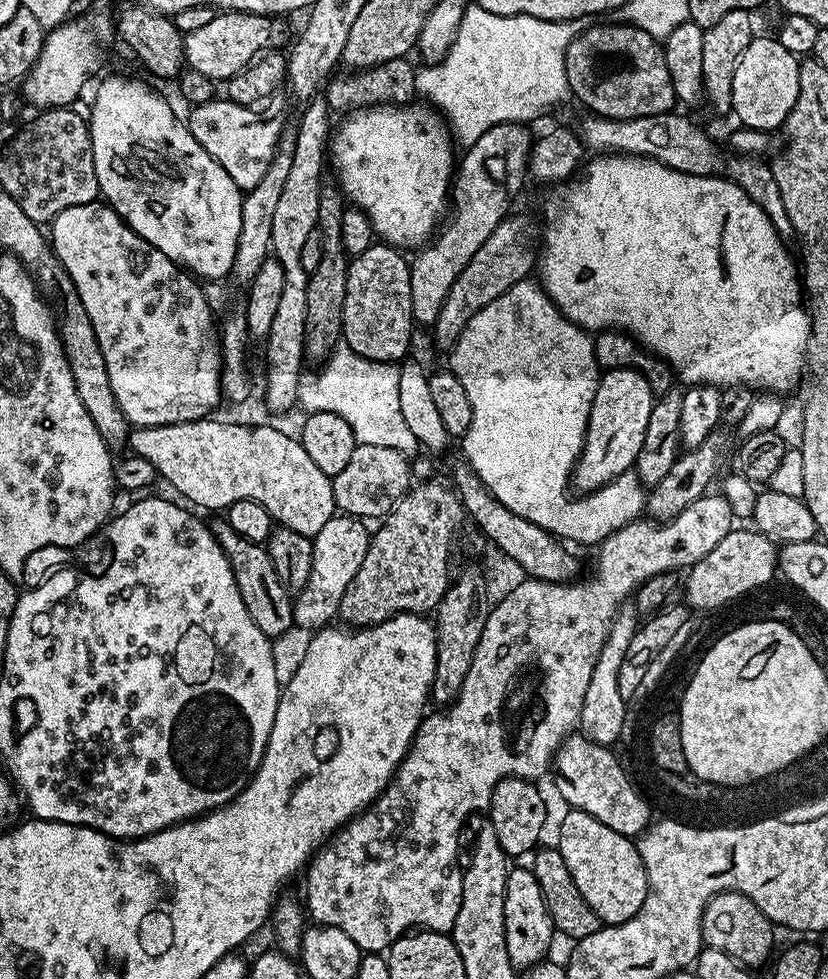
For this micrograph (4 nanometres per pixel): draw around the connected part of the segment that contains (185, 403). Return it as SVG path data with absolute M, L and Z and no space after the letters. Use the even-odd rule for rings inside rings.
M107 203L70 206L70 210L62 210L51 220L51 228L50 247L74 282L82 306L86 306L102 358L106 358L110 390L114 390L114 398L129 425L144 428L203 420L212 412L211 408L222 404L222 361L214 335L214 308L206 302L201 285L166 254L143 240Z

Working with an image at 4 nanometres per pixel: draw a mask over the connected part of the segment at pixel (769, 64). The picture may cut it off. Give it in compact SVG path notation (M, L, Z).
M757 35L746 46L746 54L734 70L734 90L732 91L732 112L746 128L757 128L760 132L771 133L772 128L783 129L794 102L798 102L798 78L800 63L794 53L782 46L779 38Z

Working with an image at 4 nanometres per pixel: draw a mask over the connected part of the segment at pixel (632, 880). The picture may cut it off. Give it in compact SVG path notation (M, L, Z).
M572 810L562 825L559 847L562 858L574 878L574 886L582 890L582 898L590 902L590 910L605 925L625 924L644 904L648 879L639 847L629 837L602 826L598 818Z

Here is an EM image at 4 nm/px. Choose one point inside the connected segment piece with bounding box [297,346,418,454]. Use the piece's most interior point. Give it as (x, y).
(366, 392)

